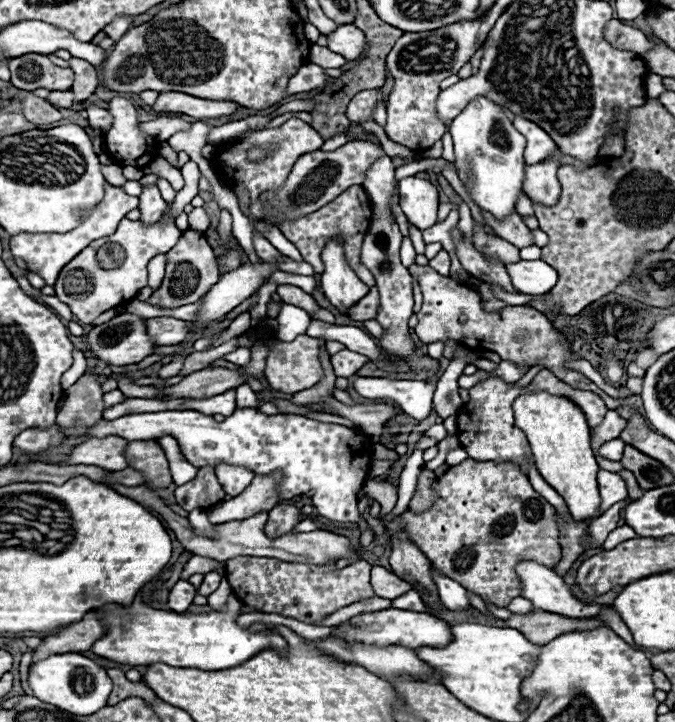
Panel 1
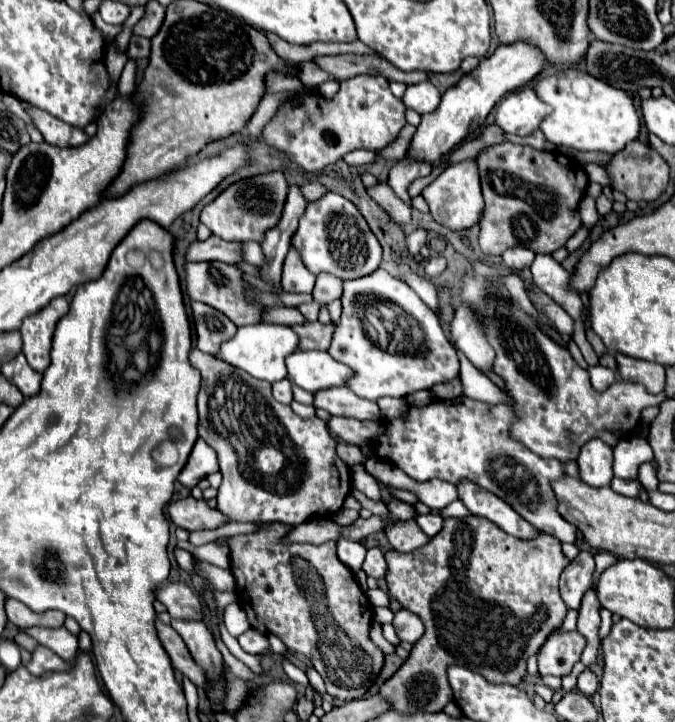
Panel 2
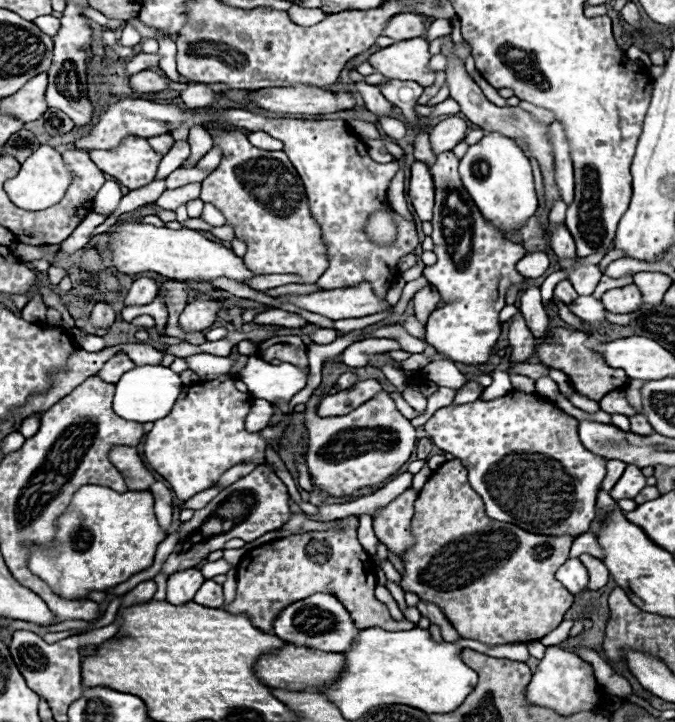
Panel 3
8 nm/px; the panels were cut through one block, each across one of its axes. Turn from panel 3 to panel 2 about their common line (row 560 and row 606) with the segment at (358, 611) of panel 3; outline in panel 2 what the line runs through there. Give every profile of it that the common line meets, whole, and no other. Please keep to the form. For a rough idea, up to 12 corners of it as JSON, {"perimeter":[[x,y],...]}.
{"perimeter":[[228,538],[254,630],[306,656],[332,698],[384,666],[374,606],[336,542]]}

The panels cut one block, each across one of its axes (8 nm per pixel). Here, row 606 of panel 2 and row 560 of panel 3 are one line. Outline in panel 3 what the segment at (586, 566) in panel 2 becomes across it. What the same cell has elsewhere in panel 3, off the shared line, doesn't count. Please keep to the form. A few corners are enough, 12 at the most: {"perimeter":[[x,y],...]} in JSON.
{"perimeter":[[566,560],[556,578],[570,592],[582,592],[588,572],[580,560]]}

